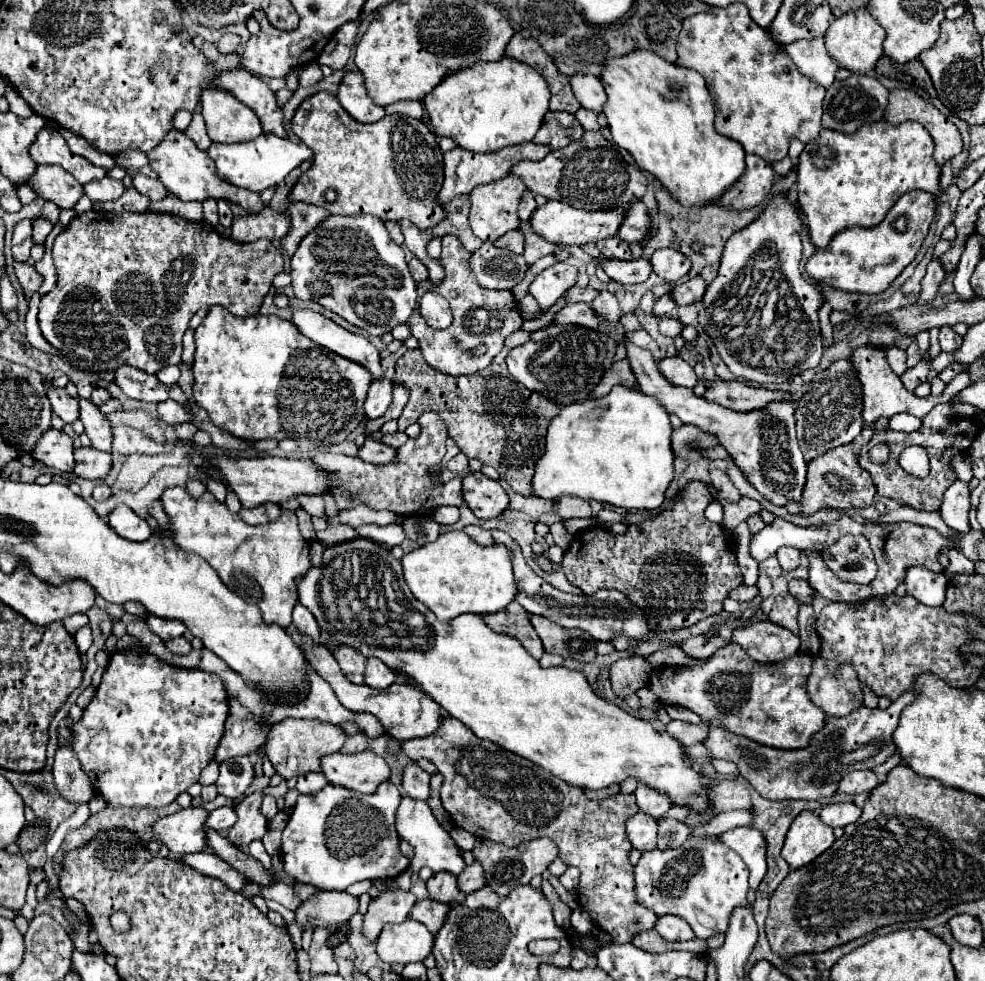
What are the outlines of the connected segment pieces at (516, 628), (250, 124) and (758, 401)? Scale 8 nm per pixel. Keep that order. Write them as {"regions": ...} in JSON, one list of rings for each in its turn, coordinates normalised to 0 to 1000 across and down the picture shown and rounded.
{"regions":[[[[519,614],[511,624],[492,626],[490,630],[501,642],[525,650],[541,671],[547,673],[551,669],[551,659],[549,659],[549,652],[537,634],[537,626],[525,614]]],[[[212,88],[204,96],[204,108],[210,137],[216,145],[259,143],[267,135],[263,120],[241,100],[235,100],[230,92]]],[[[724,389],[714,402],[716,408],[748,420],[760,420],[779,414],[785,408],[803,406],[799,400],[783,400],[777,396],[764,396],[754,389]]]]}

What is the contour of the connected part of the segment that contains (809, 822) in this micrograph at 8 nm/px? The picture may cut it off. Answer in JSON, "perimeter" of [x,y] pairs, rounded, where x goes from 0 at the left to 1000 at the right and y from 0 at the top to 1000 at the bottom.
{"perimeter":[[[813,828],[799,848],[793,873],[805,887],[809,887],[825,879],[846,858],[846,844],[838,842],[829,830]]]}

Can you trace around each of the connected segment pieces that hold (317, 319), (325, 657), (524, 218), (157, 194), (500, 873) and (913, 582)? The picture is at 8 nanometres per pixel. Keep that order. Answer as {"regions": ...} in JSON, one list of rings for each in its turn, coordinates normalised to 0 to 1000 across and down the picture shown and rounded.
{"regions":[[[[302,316],[297,320],[297,330],[304,334],[306,340],[326,351],[328,355],[334,355],[336,359],[373,375],[381,387],[389,385],[385,357],[371,343],[356,340],[338,326],[318,316]]],[[[308,646],[306,650],[306,663],[310,667],[310,671],[314,673],[314,677],[318,679],[318,683],[330,693],[334,695],[334,699],[338,701],[338,705],[342,707],[344,716],[352,722],[352,724],[358,724],[358,726],[375,726],[379,730],[385,732],[385,736],[391,740],[393,748],[399,750],[401,754],[417,754],[417,752],[427,752],[427,750],[436,750],[440,748],[446,740],[448,740],[448,734],[450,734],[450,726],[446,722],[444,716],[440,716],[431,705],[427,705],[425,701],[417,699],[417,697],[399,697],[395,699],[393,703],[379,703],[377,699],[362,699],[362,697],[356,697],[348,685],[344,683],[344,677],[340,675],[338,667],[322,656],[316,648]]],[[[535,194],[531,198],[529,206],[527,206],[527,222],[529,222],[529,226],[537,226],[539,224],[539,218],[543,216],[543,212],[545,212],[545,206],[543,206],[541,198]]],[[[145,177],[135,179],[135,192],[141,194],[151,204],[165,204],[170,200],[170,194],[168,194],[168,190],[163,190],[161,183],[153,183]]],[[[549,854],[549,856],[537,856],[527,862],[515,864],[511,860],[498,858],[498,856],[484,856],[484,862],[480,864],[480,875],[488,879],[492,887],[492,901],[501,905],[503,911],[513,913],[519,907],[523,907],[529,901],[537,901],[541,893],[551,891],[555,883],[565,875],[565,862],[559,854]]],[[[929,577],[921,581],[919,587],[921,606],[941,618],[957,618],[959,601],[961,601],[961,587],[949,585],[939,577]]]]}

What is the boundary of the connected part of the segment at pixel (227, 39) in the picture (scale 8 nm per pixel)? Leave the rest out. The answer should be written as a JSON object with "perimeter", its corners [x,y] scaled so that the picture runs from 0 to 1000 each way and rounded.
{"perimeter":[[[228,35],[228,37],[224,37],[224,41],[218,45],[218,49],[220,49],[224,55],[243,53],[243,51],[245,51],[245,43],[243,43],[243,37],[239,37],[239,35]]]}

